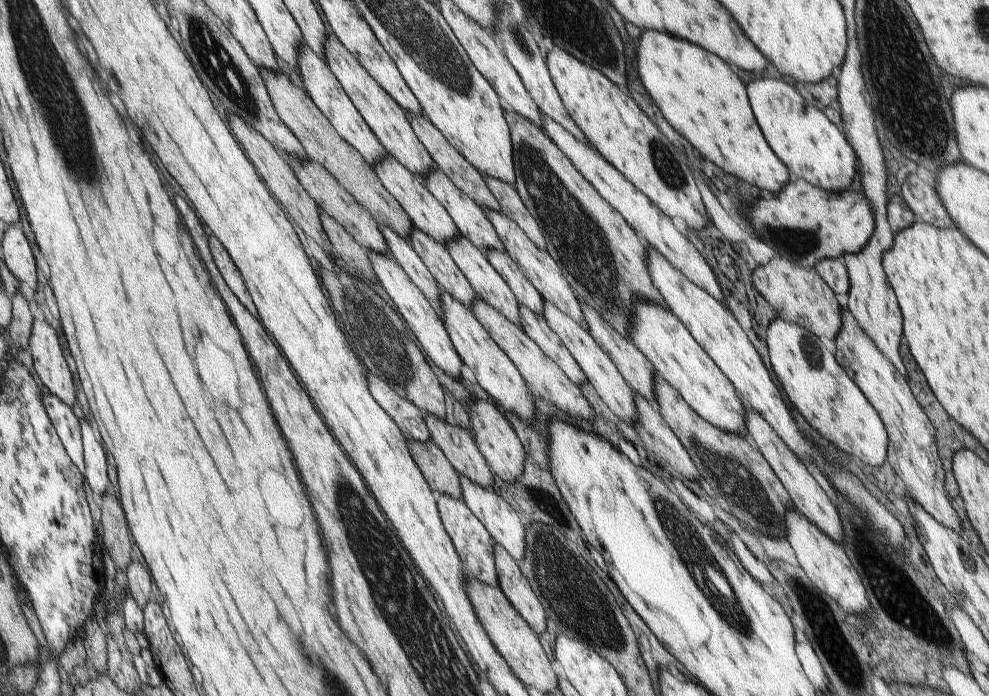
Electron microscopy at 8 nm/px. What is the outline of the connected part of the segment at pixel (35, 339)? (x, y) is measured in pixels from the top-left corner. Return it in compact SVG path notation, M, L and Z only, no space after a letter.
M36 320L31 340L35 370L43 383L71 407L78 404L78 390L68 366L60 336L53 324Z

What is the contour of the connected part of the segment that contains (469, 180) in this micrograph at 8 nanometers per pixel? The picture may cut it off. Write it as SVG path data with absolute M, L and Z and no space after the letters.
M406 111L408 122L411 124L413 131L416 133L418 140L426 147L426 150L430 153L430 156L433 158L433 161L436 164L436 168L440 169L448 178L451 178L452 181L462 190L465 191L471 199L474 199L474 202L479 203L483 208L488 207L492 210L499 211L499 202L494 198L494 195L490 192L488 185L483 179L481 171L477 169L459 151L455 148L452 143L438 130L437 127L433 125L433 122L430 122L430 119L424 114L414 114Z

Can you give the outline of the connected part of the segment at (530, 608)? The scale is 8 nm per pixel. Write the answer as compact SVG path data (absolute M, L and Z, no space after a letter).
M501 544L494 546L499 587L536 634L546 632L546 612L514 557Z

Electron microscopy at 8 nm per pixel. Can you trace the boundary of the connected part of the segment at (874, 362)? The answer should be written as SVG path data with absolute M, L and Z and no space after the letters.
M848 307L844 310L843 320L842 330L835 338L837 348L835 359L852 382L864 393L886 426L889 438L888 462L902 478L914 501L925 507L944 526L963 532L957 508L952 508L948 504L948 494L944 488L944 470L936 450L934 426L930 424L930 419L924 414L920 403L916 402L906 376L897 370L891 359L886 358L885 353L865 333Z

